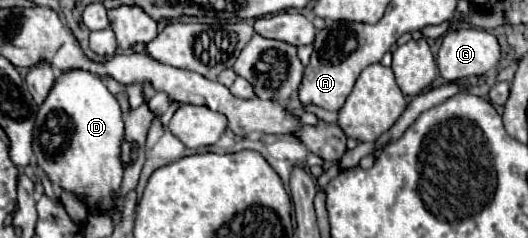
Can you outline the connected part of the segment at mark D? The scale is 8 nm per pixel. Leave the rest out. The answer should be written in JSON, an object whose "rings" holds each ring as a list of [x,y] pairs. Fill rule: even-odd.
{"rings":[[[85,71],[61,73],[53,89],[49,91],[49,97],[39,107],[33,137],[35,137],[33,153],[37,157],[37,163],[45,171],[45,175],[51,179],[53,185],[79,197],[91,213],[95,211],[109,217],[115,215],[117,211],[115,193],[119,191],[121,179],[123,179],[123,161],[121,161],[123,115],[121,115],[121,107],[117,99],[107,91],[107,87],[97,75],[85,73]]]}

